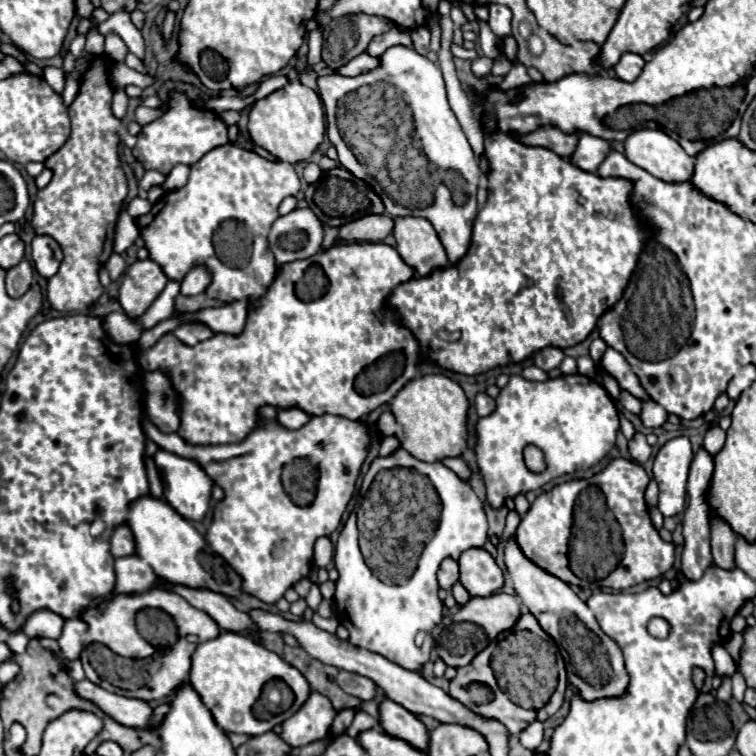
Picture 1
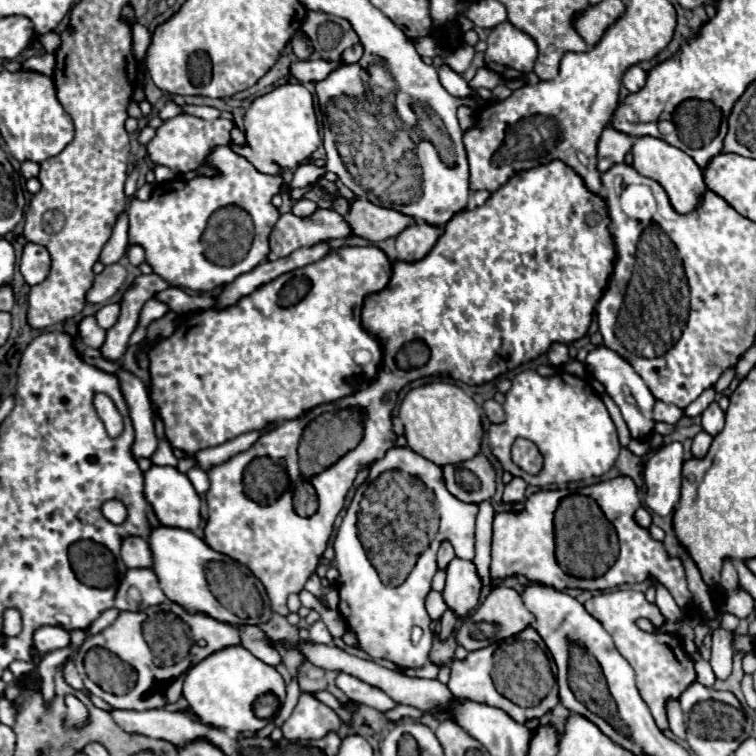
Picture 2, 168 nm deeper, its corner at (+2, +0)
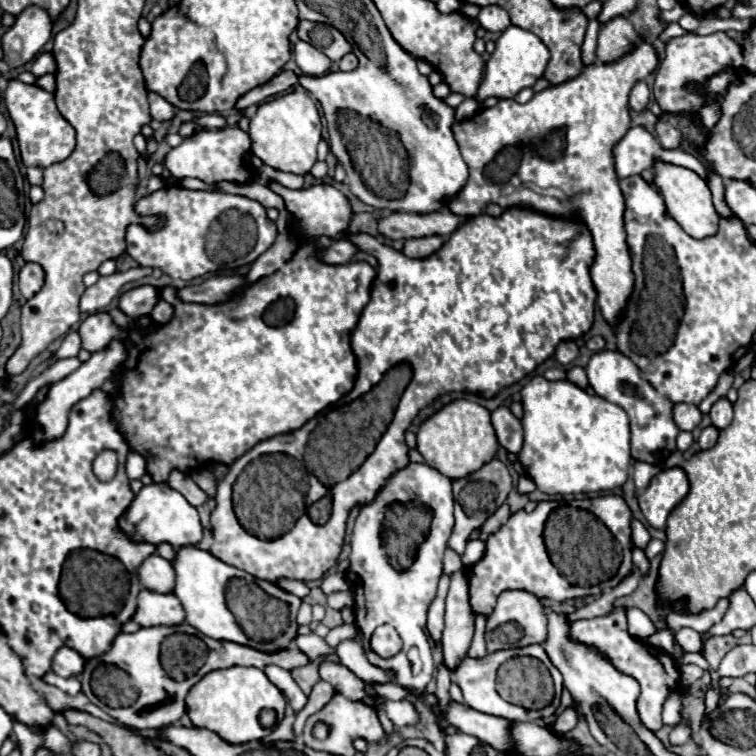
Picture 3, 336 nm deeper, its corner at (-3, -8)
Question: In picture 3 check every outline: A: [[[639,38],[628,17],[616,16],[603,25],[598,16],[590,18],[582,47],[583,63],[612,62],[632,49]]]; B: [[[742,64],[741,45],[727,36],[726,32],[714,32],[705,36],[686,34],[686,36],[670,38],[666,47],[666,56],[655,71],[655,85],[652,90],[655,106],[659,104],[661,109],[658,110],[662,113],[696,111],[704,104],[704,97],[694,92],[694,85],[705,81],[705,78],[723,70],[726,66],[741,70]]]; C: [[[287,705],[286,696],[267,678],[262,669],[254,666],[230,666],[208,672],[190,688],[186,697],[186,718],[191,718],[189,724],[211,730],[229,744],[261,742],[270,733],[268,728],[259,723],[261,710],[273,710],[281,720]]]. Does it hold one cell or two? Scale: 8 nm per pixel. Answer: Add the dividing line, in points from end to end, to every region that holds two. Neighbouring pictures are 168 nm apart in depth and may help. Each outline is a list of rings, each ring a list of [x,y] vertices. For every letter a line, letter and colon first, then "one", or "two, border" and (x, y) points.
A: two, border (602, 25), (597, 32), (594, 52), (597, 61)
B: one
C: one

